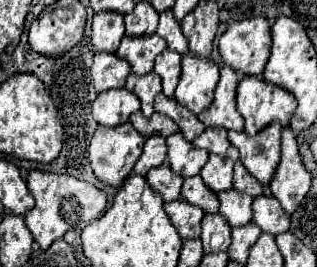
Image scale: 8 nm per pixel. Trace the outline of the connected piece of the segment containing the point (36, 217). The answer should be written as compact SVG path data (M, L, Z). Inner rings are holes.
M34 169L28 173L26 183L28 183L30 193L34 195L36 205L24 215L24 221L26 221L26 227L30 229L30 233L34 235L34 241L40 245L40 249L50 247L54 239L64 237L64 233L68 229L74 229L78 225L86 225L86 223L94 221L96 217L100 217L100 213L106 207L104 191L100 191L92 183L80 181L66 173L50 173L50 171ZM44 217L48 221L48 233L44 231Z

